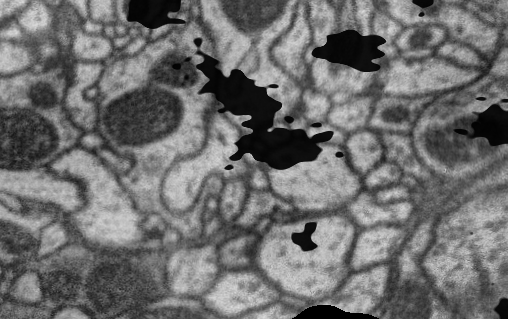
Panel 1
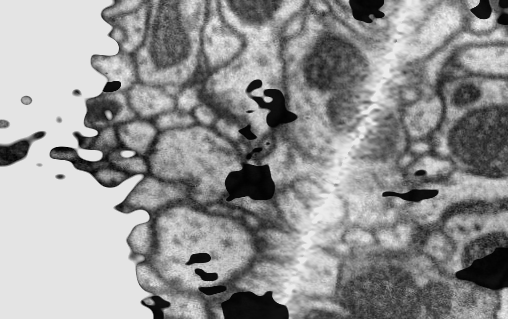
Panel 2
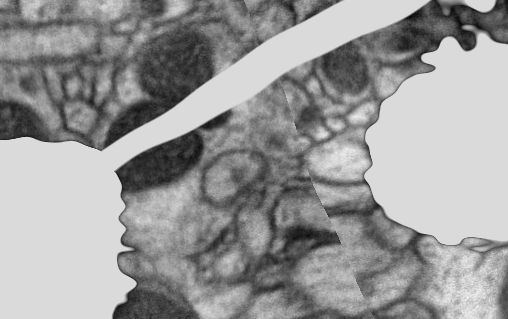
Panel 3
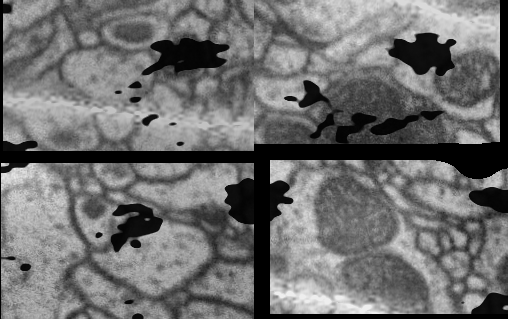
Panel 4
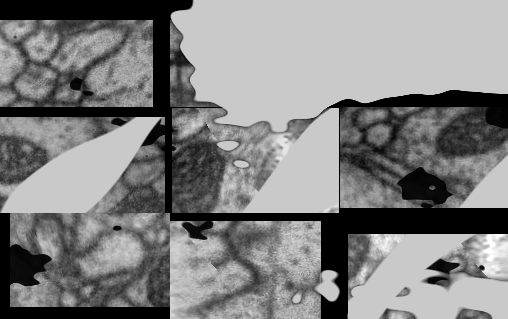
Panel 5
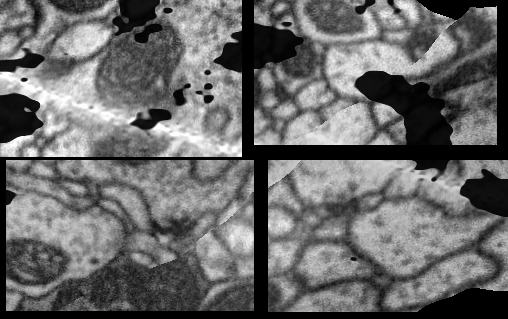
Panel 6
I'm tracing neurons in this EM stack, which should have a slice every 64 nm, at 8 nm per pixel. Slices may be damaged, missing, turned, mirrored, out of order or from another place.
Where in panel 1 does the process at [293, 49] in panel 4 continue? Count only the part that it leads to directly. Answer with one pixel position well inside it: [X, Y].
[231, 203]

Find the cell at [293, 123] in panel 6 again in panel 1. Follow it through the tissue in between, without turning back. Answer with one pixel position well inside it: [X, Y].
[313, 177]

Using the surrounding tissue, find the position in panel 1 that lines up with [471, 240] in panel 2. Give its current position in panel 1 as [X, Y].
[31, 228]

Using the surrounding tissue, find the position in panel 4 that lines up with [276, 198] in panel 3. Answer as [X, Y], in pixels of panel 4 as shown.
[239, 170]

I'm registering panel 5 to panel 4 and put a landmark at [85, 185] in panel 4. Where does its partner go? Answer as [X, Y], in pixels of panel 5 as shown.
[64, 92]

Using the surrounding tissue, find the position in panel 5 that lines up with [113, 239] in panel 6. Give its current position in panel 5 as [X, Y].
[133, 174]

